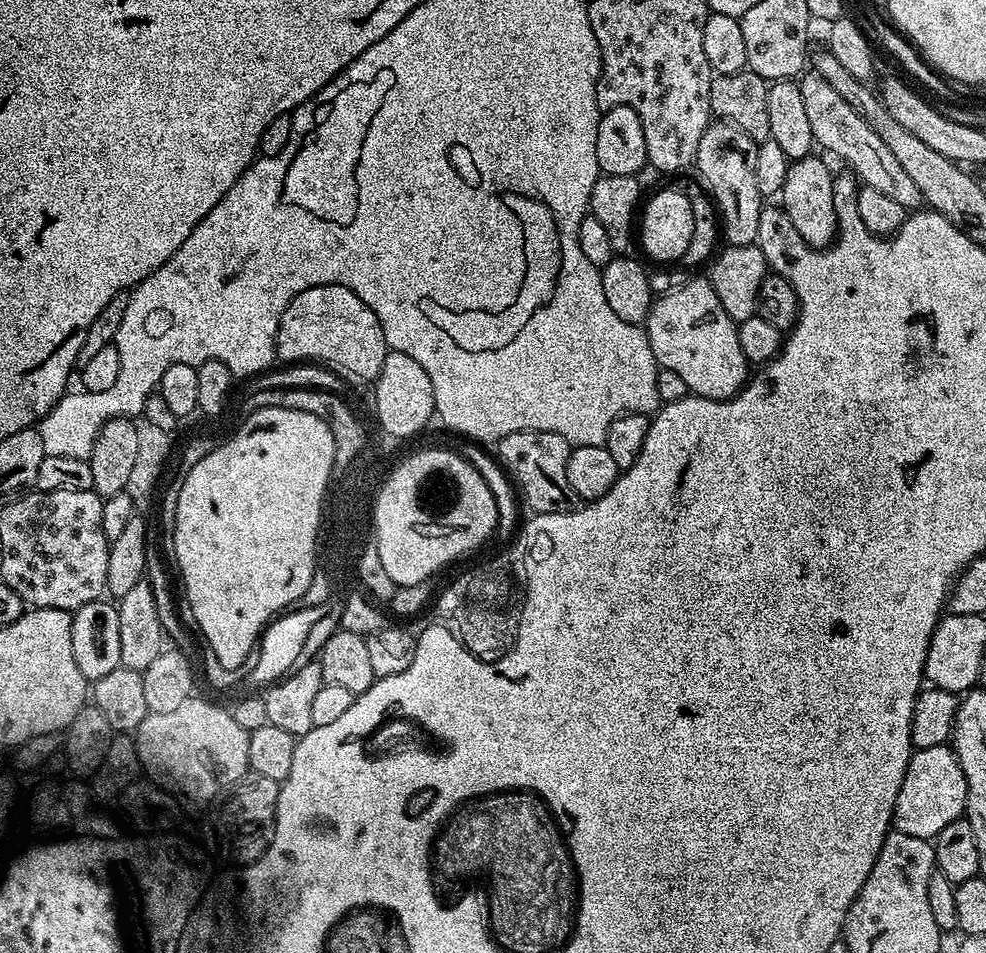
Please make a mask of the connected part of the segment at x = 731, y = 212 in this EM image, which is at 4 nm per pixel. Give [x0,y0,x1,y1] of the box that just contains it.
[694,119,762,244]

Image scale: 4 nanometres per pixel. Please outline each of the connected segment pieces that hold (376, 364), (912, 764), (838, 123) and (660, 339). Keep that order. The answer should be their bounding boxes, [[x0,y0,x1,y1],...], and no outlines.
[[276,284,390,382],[892,744,966,841],[799,72,922,210],[646,278,750,400]]

